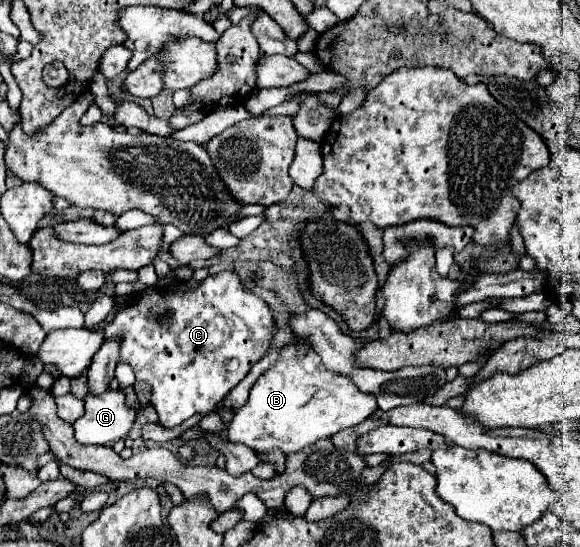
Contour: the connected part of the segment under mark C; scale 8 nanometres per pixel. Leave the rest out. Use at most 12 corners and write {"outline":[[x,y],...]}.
{"outline":[[235,272],[131,294],[95,332],[163,428],[265,356],[275,312]]}

